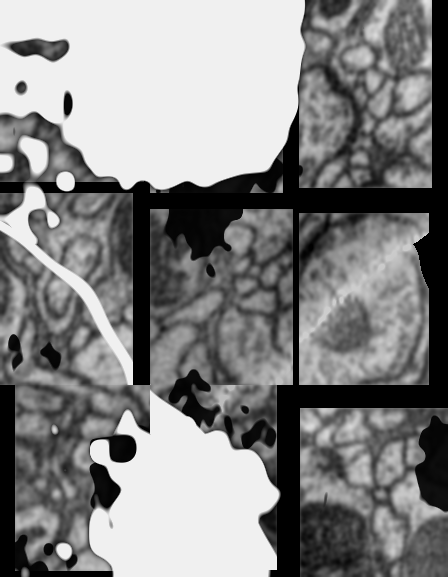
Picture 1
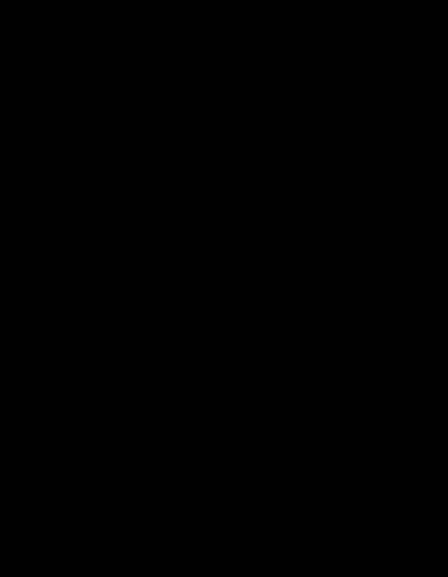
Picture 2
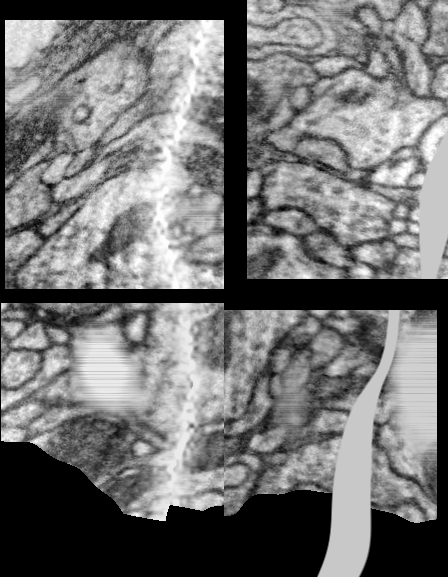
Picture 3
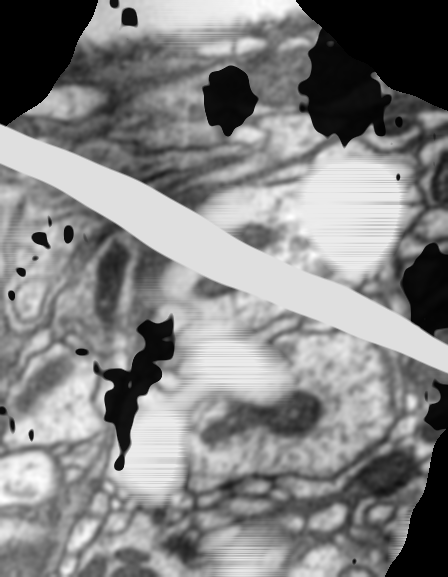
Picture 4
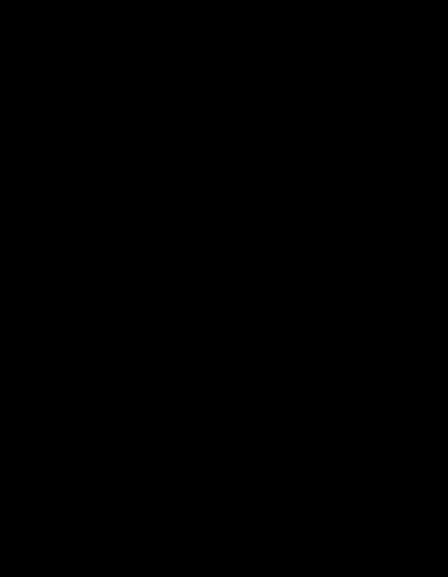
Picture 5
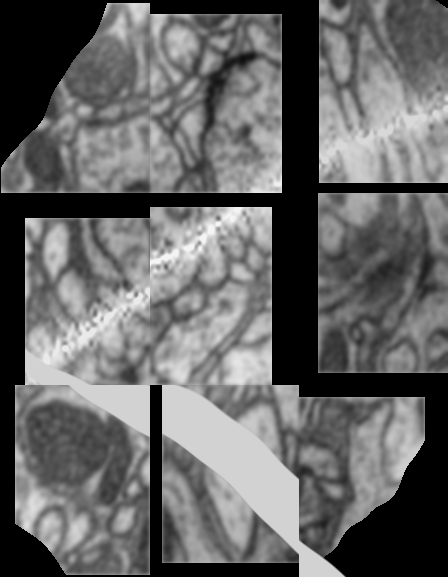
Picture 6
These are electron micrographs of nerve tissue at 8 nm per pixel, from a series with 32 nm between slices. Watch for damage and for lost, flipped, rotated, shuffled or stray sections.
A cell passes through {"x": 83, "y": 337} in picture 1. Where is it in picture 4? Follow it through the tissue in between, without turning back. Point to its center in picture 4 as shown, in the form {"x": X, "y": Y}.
{"x": 39, "y": 340}

